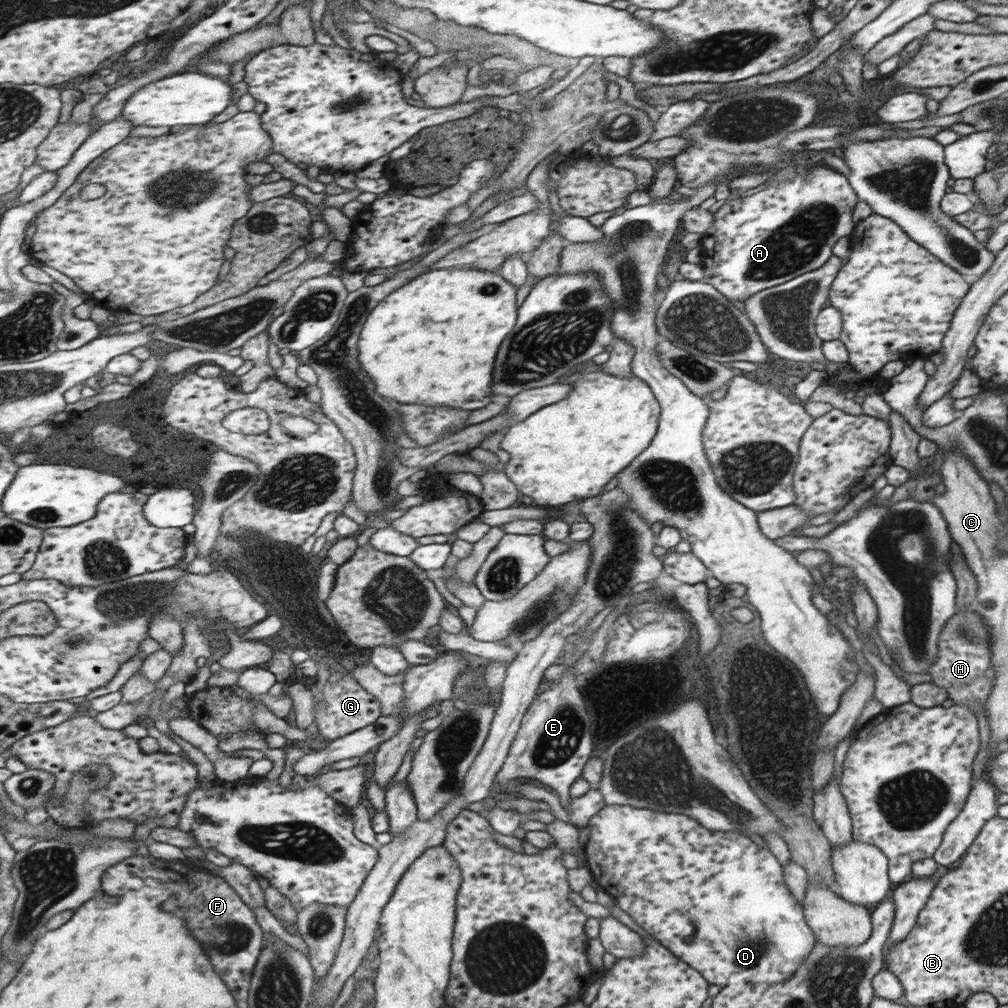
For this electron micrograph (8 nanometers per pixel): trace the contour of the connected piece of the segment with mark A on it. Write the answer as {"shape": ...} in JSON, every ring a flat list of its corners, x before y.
{"shape":[[814,166,813,168,801,168,791,181,771,183,768,187,761,186,747,197,739,197,737,199,730,197,712,214,711,227,709,227,707,233,700,238,699,247,703,257,699,263,702,265,704,272,701,280,704,283,710,284,719,294,727,298,727,300,739,300,739,302,744,302,744,300,747,300,747,298,753,296,753,294,760,292,760,290,772,288,772,286,787,282,796,276,801,276,803,273,819,269,820,266,823,265,823,262,827,262,828,258,832,256,832,246,836,244,837,240,851,234,851,228,854,228,853,224,851,224,851,210,853,210,853,206,855,206,855,194,853,194,853,190,849,188,847,180,845,180,841,174,837,174,837,172,829,170,829,168,814,168]]}

